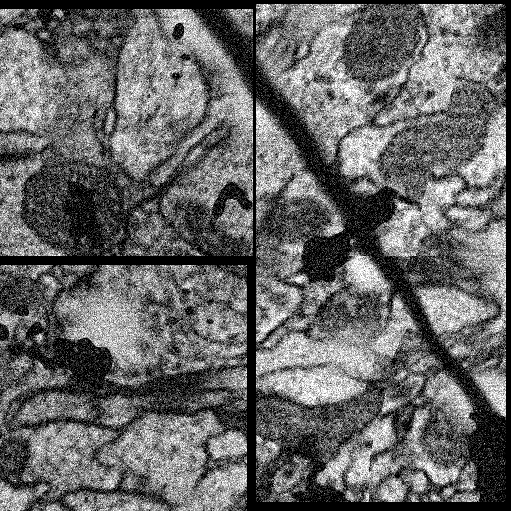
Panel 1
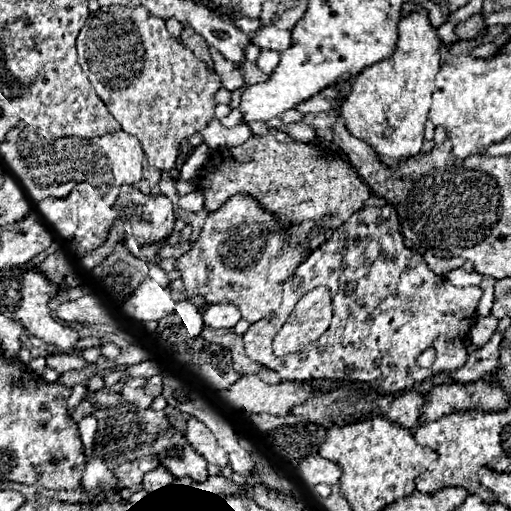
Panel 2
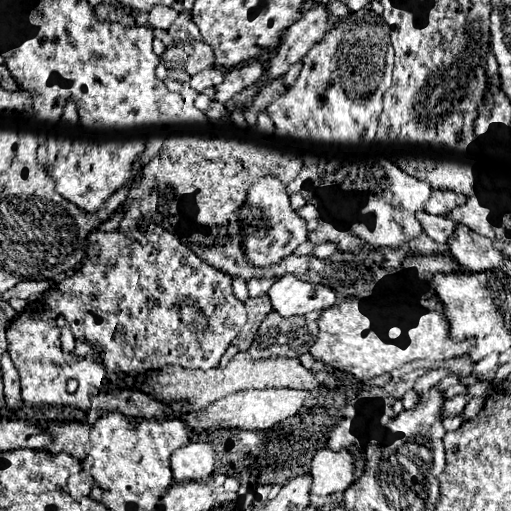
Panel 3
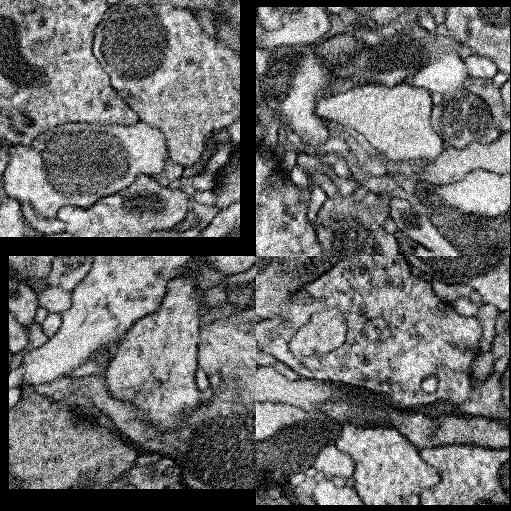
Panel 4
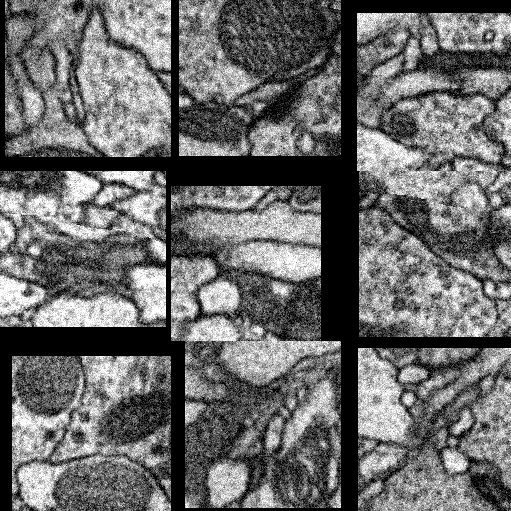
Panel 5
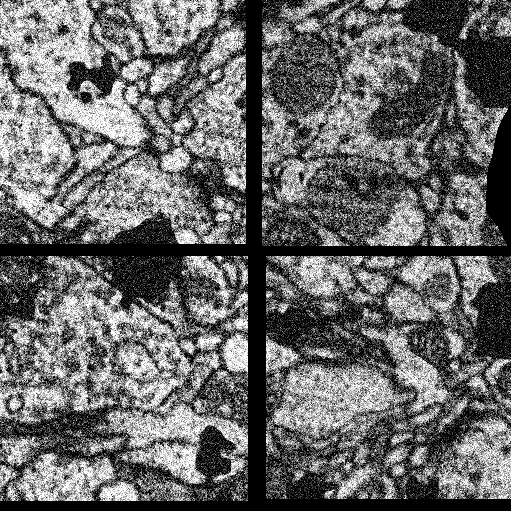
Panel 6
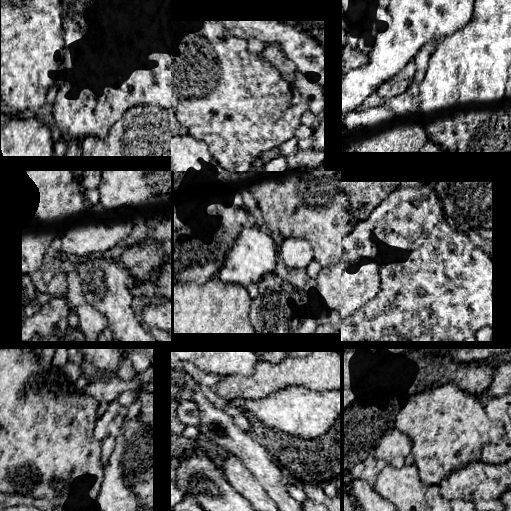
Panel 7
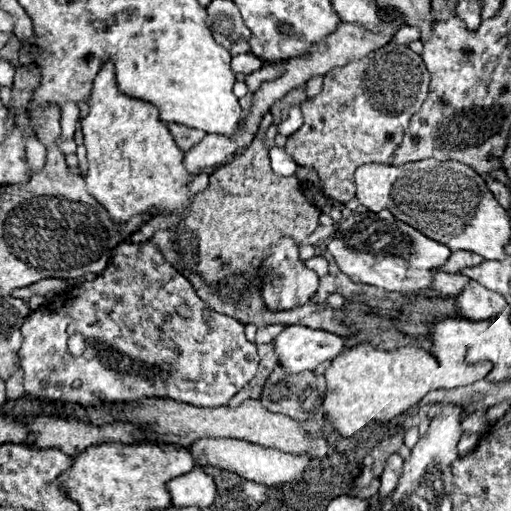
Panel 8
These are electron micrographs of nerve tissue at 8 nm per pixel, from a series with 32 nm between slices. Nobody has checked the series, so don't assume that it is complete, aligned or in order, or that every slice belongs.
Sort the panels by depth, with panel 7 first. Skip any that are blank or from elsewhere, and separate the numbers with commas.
7, 2, 4, 1, 6, 3, 5, 8

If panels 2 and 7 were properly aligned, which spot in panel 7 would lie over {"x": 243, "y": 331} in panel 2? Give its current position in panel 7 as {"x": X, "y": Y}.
{"x": 316, "y": 272}

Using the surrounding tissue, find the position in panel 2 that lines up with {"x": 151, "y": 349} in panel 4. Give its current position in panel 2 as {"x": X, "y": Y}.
{"x": 389, "y": 94}

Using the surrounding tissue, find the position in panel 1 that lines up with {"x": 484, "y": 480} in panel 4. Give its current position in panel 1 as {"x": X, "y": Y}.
{"x": 42, "y": 458}

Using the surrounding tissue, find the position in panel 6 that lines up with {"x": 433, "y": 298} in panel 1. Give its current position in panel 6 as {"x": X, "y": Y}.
{"x": 355, "y": 379}

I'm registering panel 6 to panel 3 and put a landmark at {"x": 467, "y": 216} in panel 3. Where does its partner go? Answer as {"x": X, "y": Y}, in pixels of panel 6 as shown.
{"x": 403, "y": 275}

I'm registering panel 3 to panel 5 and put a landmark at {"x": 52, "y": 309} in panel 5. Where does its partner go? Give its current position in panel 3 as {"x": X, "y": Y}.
{"x": 338, "y": 312}

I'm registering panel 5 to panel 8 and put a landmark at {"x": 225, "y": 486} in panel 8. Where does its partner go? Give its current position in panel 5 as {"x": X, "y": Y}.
{"x": 249, "y": 289}

